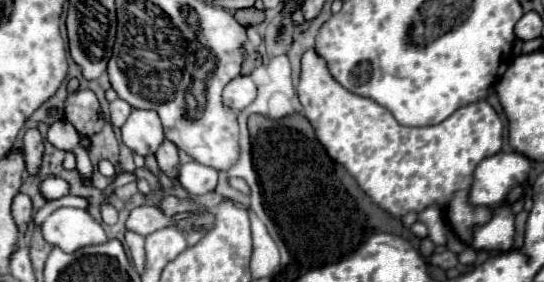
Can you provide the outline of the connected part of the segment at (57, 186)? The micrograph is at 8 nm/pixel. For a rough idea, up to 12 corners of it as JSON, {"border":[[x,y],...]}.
{"border":[[59,177],[41,183],[47,201],[67,195],[69,185]]}

